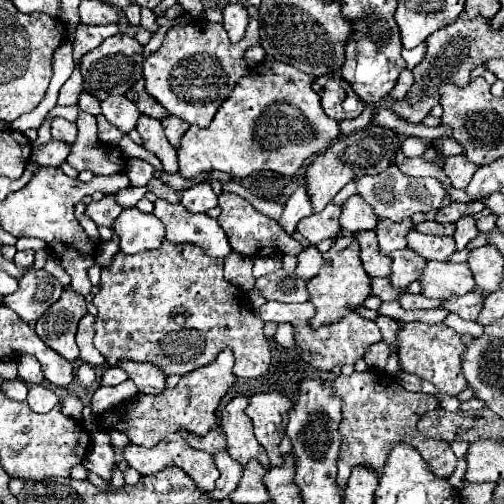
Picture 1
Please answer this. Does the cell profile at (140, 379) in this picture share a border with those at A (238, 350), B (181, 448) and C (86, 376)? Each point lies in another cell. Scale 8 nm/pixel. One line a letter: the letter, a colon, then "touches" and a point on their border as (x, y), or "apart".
A: touches (144, 361)
B: apart
C: apart

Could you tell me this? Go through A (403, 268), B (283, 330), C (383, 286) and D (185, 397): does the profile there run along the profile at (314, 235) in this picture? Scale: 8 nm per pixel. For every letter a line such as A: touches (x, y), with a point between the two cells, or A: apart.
A: apart
B: apart
C: apart
D: apart

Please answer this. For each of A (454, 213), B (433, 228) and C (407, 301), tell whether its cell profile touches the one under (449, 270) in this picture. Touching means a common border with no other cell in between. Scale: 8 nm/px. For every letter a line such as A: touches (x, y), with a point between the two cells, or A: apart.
A: apart
B: apart
C: touches (430, 298)

